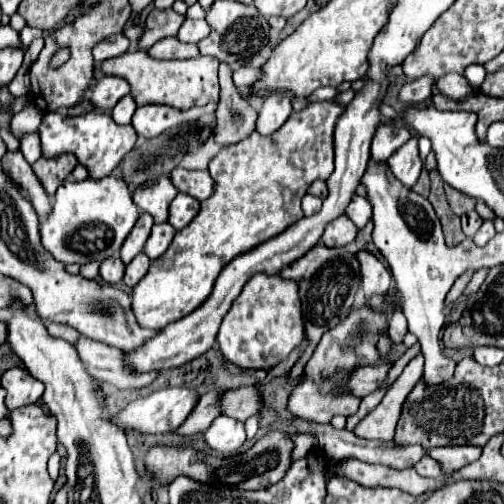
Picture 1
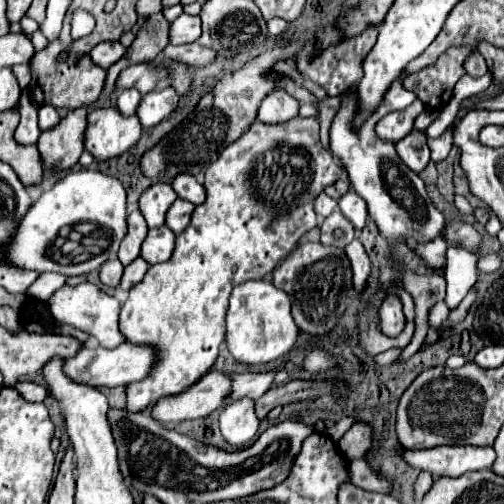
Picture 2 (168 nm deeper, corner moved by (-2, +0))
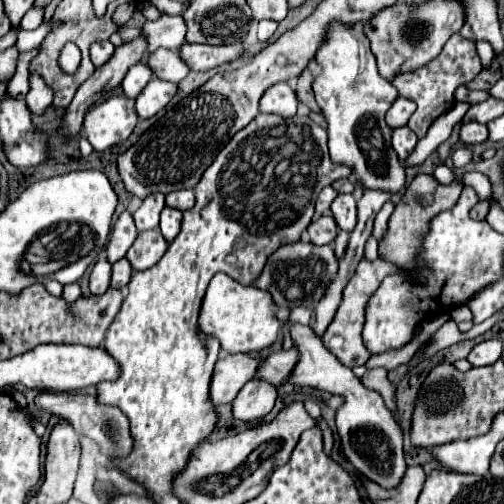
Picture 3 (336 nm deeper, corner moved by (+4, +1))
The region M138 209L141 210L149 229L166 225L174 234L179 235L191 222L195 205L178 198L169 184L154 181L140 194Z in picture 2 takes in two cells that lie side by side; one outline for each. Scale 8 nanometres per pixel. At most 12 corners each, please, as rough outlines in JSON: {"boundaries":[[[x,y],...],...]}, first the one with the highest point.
{"boundaries":[[[154,181],[140,194],[149,229],[165,225],[175,190]],[[177,197],[165,225],[179,235],[191,222],[194,204]]]}

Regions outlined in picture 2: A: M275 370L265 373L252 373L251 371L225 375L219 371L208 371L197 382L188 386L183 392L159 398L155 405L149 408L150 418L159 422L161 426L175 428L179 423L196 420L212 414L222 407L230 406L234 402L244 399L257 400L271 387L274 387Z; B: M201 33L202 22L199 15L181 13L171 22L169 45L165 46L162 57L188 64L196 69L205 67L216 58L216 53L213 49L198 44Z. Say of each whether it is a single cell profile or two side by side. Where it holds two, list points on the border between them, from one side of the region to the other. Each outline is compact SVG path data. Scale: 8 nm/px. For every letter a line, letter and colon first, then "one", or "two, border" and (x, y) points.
A: two, border (230, 375), (230, 386), (223, 400), (224, 406)
B: two, border (197, 42), (183, 43), (169, 43)

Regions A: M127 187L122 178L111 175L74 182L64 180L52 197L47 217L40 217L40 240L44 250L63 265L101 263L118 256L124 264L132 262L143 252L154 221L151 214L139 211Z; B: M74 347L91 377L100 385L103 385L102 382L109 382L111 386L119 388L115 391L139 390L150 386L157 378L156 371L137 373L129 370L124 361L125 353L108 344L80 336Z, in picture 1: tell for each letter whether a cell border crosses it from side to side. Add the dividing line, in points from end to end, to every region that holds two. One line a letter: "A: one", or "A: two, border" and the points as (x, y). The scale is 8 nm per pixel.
A: two, border (140, 211), (138, 218), (120, 246), (119, 255)
B: one

